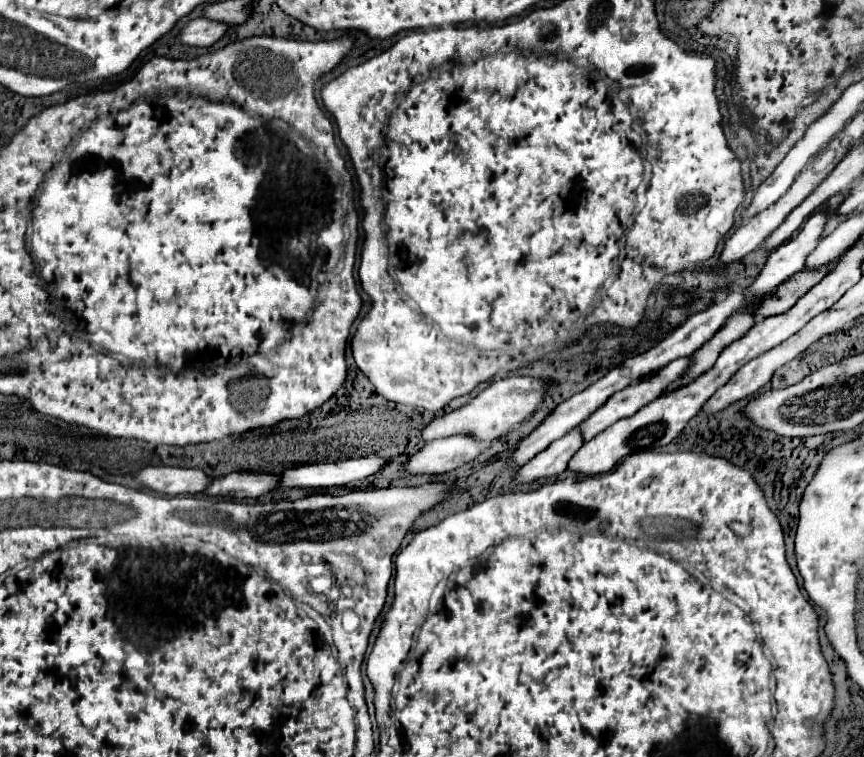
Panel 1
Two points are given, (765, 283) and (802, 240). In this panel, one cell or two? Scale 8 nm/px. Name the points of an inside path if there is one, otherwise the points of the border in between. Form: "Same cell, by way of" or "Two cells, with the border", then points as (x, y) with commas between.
Same cell, by way of (772, 279)

